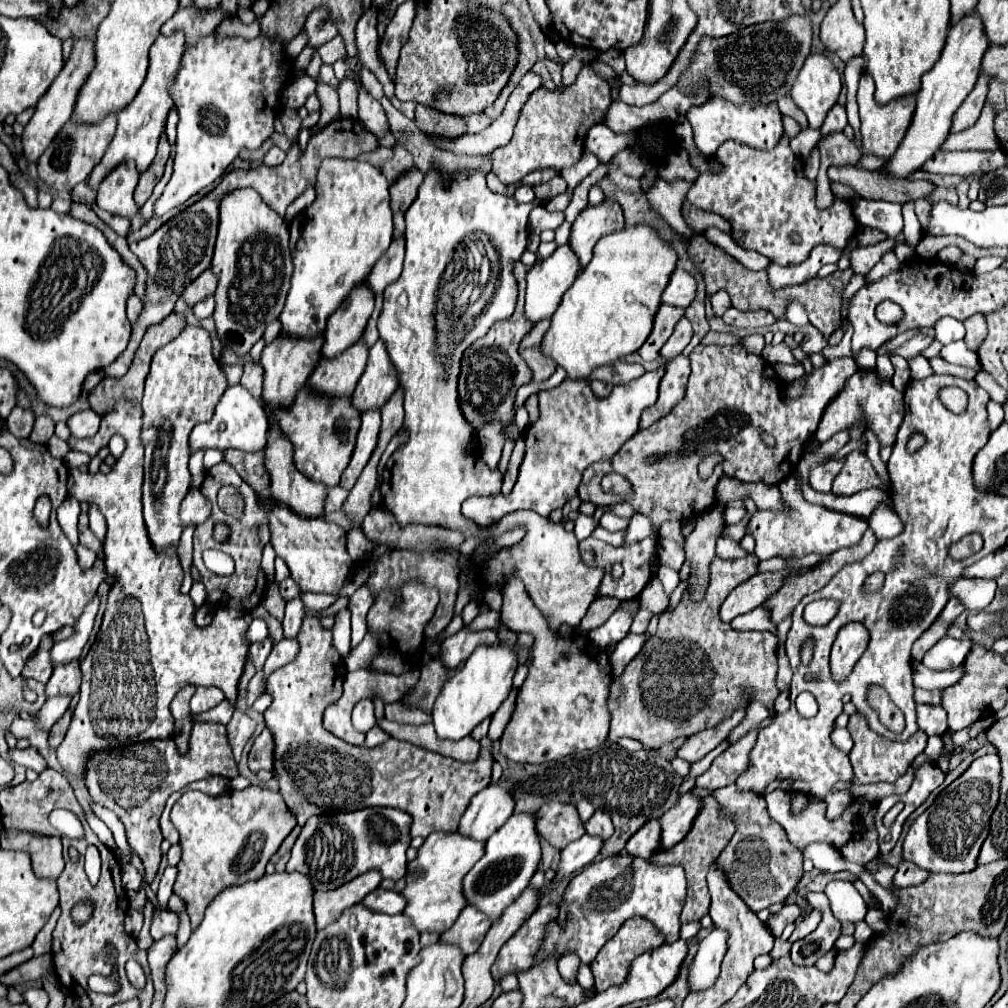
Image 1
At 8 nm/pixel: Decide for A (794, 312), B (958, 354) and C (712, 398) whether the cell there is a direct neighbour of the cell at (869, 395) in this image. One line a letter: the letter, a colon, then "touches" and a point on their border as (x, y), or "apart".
A: apart
B: apart
C: touches (832, 400)

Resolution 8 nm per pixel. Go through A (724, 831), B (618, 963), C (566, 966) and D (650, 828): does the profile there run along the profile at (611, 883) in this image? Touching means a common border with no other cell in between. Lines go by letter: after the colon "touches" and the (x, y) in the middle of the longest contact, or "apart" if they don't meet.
A: touches (685, 882)
B: touches (621, 927)
C: touches (572, 951)
D: touches (636, 855)

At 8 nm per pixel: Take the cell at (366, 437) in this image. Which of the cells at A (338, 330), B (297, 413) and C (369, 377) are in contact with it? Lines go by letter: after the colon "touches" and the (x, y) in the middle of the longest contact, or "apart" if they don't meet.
A: apart
B: touches (353, 449)
C: touches (370, 410)

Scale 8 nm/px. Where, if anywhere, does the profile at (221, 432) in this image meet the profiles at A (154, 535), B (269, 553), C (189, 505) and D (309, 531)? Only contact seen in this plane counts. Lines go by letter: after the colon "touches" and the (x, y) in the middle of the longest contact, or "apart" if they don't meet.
A: touches (205, 421)
B: apart
C: apart
D: apart

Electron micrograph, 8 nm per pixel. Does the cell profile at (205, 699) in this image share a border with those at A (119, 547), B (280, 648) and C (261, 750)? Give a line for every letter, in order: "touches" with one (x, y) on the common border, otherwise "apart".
A: touches (214, 686)
B: apart
C: apart

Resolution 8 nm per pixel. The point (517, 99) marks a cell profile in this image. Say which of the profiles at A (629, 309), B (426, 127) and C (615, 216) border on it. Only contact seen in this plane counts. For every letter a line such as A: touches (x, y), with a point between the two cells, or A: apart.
A: apart
B: touches (447, 138)
C: apart

